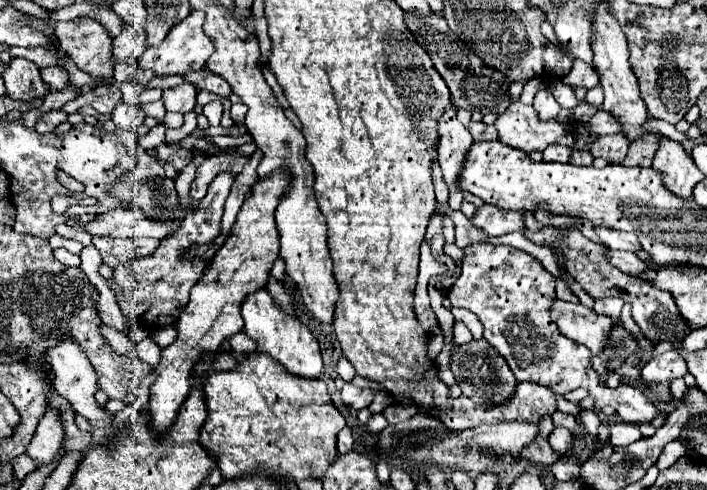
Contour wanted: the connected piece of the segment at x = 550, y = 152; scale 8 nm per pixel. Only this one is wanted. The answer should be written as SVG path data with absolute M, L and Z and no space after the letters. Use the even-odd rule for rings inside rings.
M553 144L553 146L547 146L543 150L543 160L547 162L569 162L569 156L571 156L571 148L567 146L559 146L559 144Z

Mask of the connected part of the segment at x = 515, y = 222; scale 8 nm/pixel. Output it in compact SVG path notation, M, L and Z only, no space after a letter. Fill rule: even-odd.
M483 204L481 208L477 208L475 216L471 218L471 224L487 236L501 236L509 232L521 232L521 226L525 222L523 222L523 212L501 210L497 206Z

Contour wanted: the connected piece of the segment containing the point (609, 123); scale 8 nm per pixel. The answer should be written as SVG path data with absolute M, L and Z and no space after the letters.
M597 110L597 114L589 120L589 126L591 126L591 132L601 134L601 136L603 134L615 134L621 130L621 122L605 110Z

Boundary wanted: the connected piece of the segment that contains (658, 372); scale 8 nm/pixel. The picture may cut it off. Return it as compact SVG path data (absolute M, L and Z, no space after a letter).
M667 350L655 358L651 358L645 368L641 370L641 376L645 380L675 380L675 378L683 378L687 374L687 366L685 362L681 362L679 354L673 354L673 350Z

